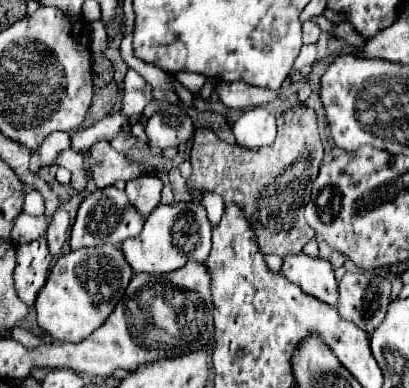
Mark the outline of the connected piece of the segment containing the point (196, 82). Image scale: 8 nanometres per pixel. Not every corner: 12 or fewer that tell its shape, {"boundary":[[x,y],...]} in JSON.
{"boundary":[[176,73],[174,79],[188,91],[200,91],[208,81],[196,73]]}

